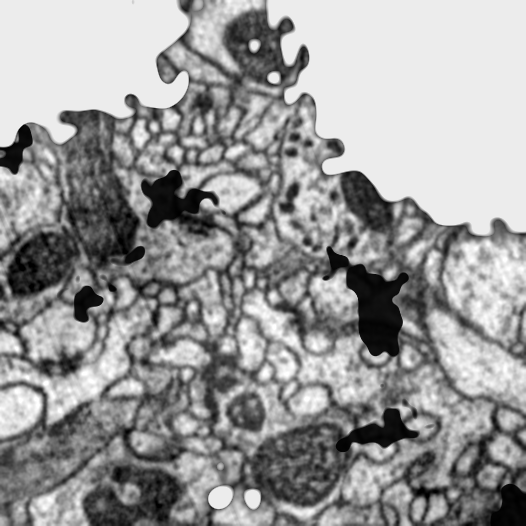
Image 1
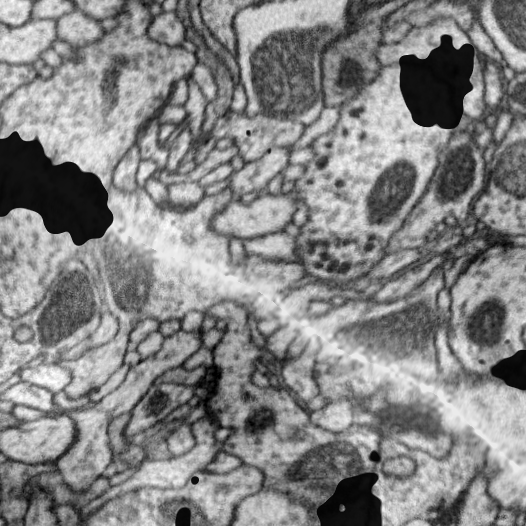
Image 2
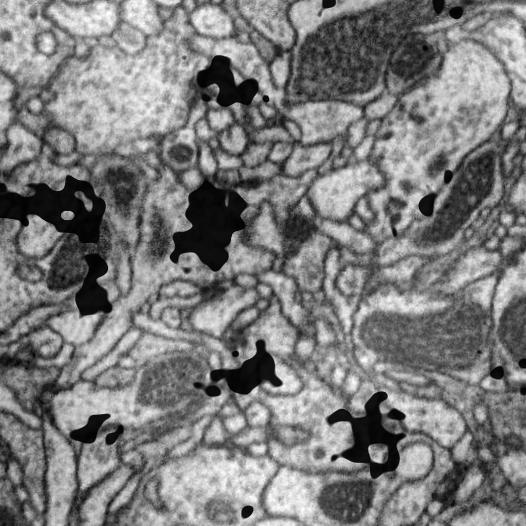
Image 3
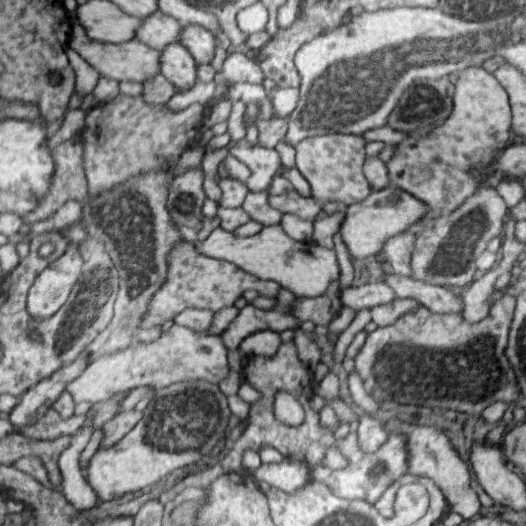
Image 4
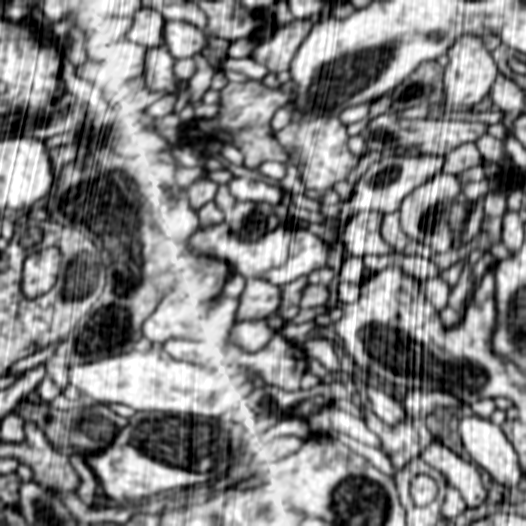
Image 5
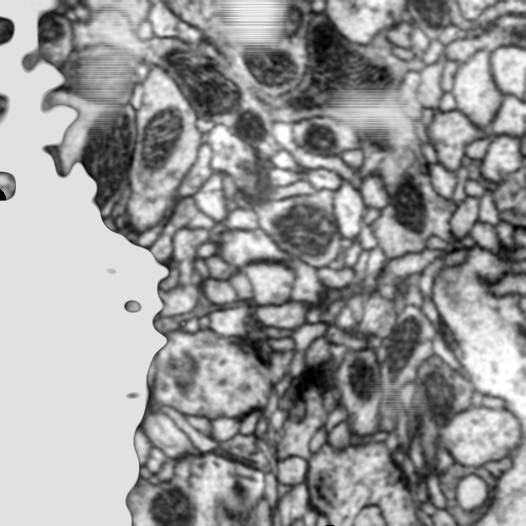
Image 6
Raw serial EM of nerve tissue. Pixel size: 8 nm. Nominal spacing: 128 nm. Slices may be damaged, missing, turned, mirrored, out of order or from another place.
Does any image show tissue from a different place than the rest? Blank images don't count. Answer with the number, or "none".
none

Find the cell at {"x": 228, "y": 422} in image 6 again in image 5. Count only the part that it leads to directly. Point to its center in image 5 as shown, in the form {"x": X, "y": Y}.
{"x": 435, "y": 290}

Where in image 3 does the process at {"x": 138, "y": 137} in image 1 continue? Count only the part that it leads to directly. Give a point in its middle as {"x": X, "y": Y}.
{"x": 208, "y": 165}

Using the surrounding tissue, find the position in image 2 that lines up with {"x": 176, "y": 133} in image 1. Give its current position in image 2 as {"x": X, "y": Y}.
{"x": 181, "y": 155}

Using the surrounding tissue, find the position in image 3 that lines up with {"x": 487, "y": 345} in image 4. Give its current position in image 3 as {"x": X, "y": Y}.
{"x": 476, "y": 322}

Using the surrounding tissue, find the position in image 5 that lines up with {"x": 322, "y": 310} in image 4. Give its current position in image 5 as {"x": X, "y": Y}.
{"x": 297, "y": 290}

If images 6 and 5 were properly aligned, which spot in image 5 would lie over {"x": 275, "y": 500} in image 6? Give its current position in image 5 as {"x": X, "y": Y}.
{"x": 516, "y": 255}

